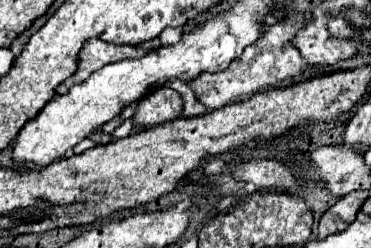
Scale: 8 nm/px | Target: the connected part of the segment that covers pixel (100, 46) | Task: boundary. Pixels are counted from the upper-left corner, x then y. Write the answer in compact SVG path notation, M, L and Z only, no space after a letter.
M90 39L84 43L84 47L80 51L80 63L78 63L76 73L70 79L66 79L56 89L56 93L58 95L68 93L68 89L72 85L86 81L94 71L102 69L104 65L110 65L110 63L116 63L122 59L138 59L142 55L146 55L146 49L136 47L136 45L114 45L114 43L106 43L100 39Z

